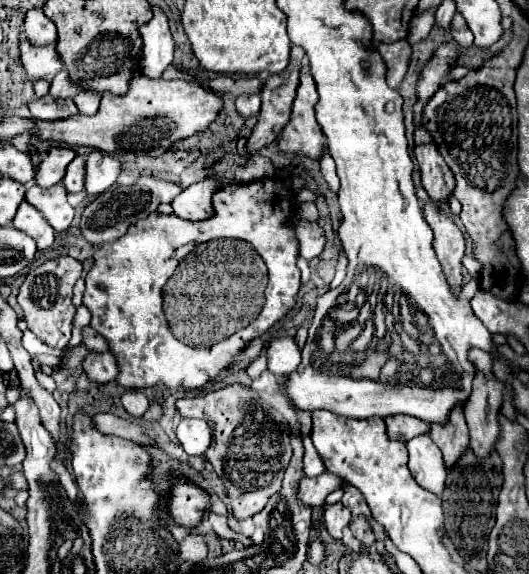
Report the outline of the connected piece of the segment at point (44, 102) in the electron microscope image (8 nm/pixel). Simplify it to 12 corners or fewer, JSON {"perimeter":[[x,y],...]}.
{"perimeter":[[36,98],[28,104],[32,118],[56,120],[78,114],[76,104]]}

